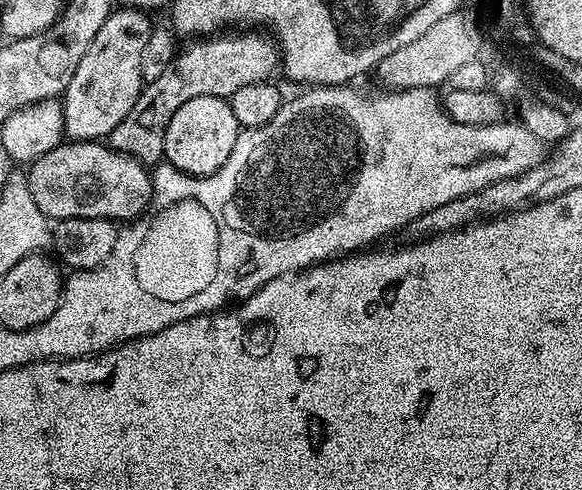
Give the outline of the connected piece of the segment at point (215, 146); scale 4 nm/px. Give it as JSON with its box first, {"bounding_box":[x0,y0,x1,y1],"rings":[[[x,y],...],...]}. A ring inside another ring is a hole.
{"bounding_box":[164,95,242,177],"rings":[[[203,95],[199,99],[187,99],[171,115],[171,123],[167,123],[164,160],[191,177],[209,177],[227,163],[227,155],[231,155],[241,130],[242,125],[236,121],[226,98]]]}

